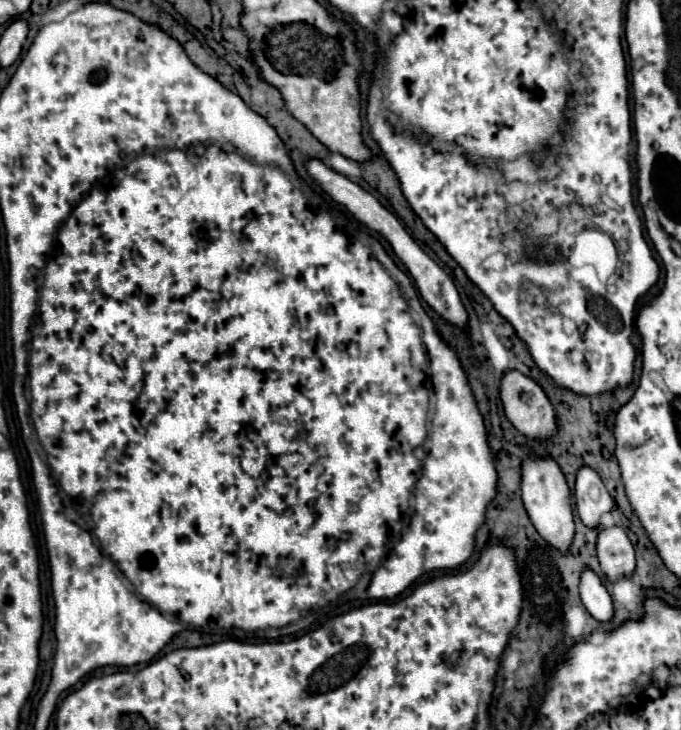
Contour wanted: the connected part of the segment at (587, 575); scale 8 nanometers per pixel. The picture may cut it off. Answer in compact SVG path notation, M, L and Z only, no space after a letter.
M582 569L582 577L580 577L580 599L584 603L584 607L590 611L590 615L598 621L608 621L614 615L612 609L612 599L610 593L606 589L606 585L602 583L602 579L590 569Z

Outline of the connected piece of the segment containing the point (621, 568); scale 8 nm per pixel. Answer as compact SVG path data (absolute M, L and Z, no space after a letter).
M614 525L610 529L602 529L598 533L596 549L600 567L610 581L630 575L634 571L634 547L622 527Z

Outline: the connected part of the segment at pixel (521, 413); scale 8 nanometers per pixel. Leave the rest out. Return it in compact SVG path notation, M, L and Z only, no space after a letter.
M506 371L500 381L500 399L506 409L506 417L512 417L512 425L518 431L534 431L534 437L550 437L556 433L554 409L542 391L542 387L520 371Z

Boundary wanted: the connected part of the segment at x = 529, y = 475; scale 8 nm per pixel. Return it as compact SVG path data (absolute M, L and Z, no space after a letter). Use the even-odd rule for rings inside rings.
M534 455L534 457L528 457L526 461L522 461L522 501L524 501L528 517L534 523L536 531L552 547L566 551L574 537L570 489L568 489L562 469L558 469L558 463L550 455L546 455L546 457Z

